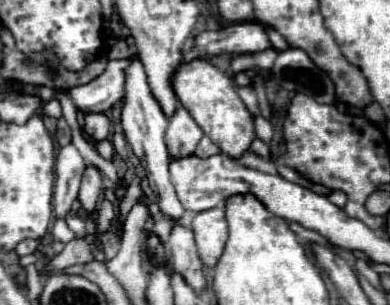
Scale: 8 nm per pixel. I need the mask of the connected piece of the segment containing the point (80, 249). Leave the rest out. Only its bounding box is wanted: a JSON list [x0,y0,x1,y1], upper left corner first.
[44,237,92,273]

